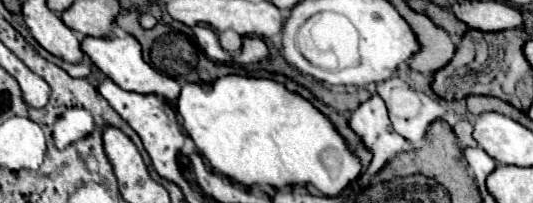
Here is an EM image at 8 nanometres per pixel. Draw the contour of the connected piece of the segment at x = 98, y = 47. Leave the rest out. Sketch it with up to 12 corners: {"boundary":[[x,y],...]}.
{"boundary":[[133,35],[81,49],[125,91],[175,101],[181,85],[143,61]]}

